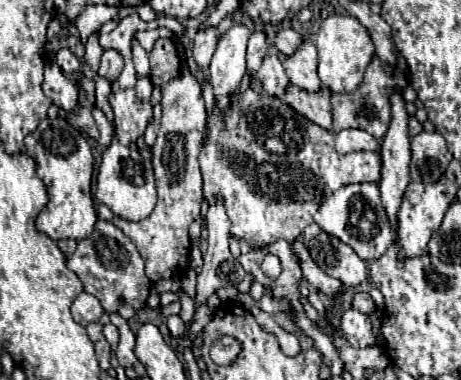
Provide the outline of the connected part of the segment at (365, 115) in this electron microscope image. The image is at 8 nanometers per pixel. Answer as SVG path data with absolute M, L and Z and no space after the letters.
M375 56L371 60L371 64L365 70L365 80L363 84L349 94L331 94L331 104L333 104L333 132L341 132L347 128L359 128L369 132L371 136L375 136L377 140L381 140L389 128L391 122L391 104L389 104L389 96L393 92L395 86L405 88L407 80L403 76L403 72L399 72L397 68L393 68L393 72L387 70L387 66Z

